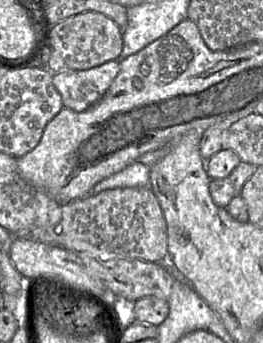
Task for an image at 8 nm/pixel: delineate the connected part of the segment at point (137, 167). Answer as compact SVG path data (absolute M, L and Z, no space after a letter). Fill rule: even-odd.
M135 161L123 170L98 182L90 194L100 194L101 192L114 188L123 187L149 187L150 167L142 162Z

